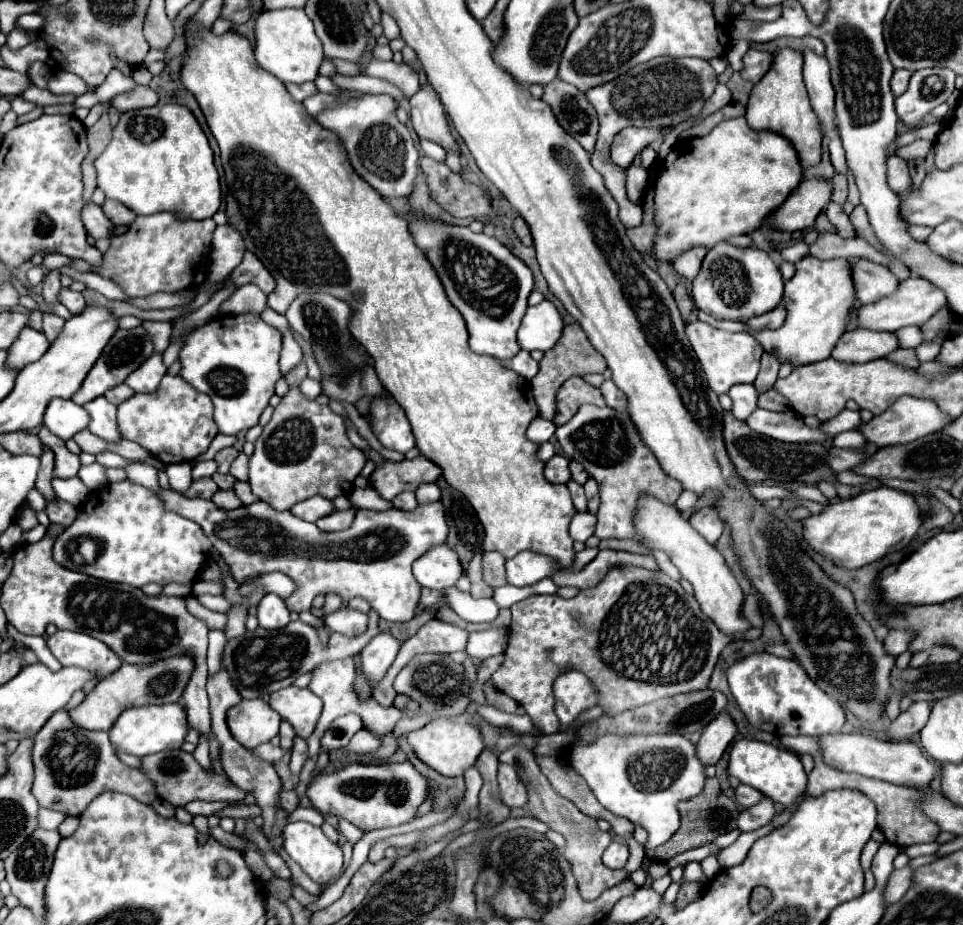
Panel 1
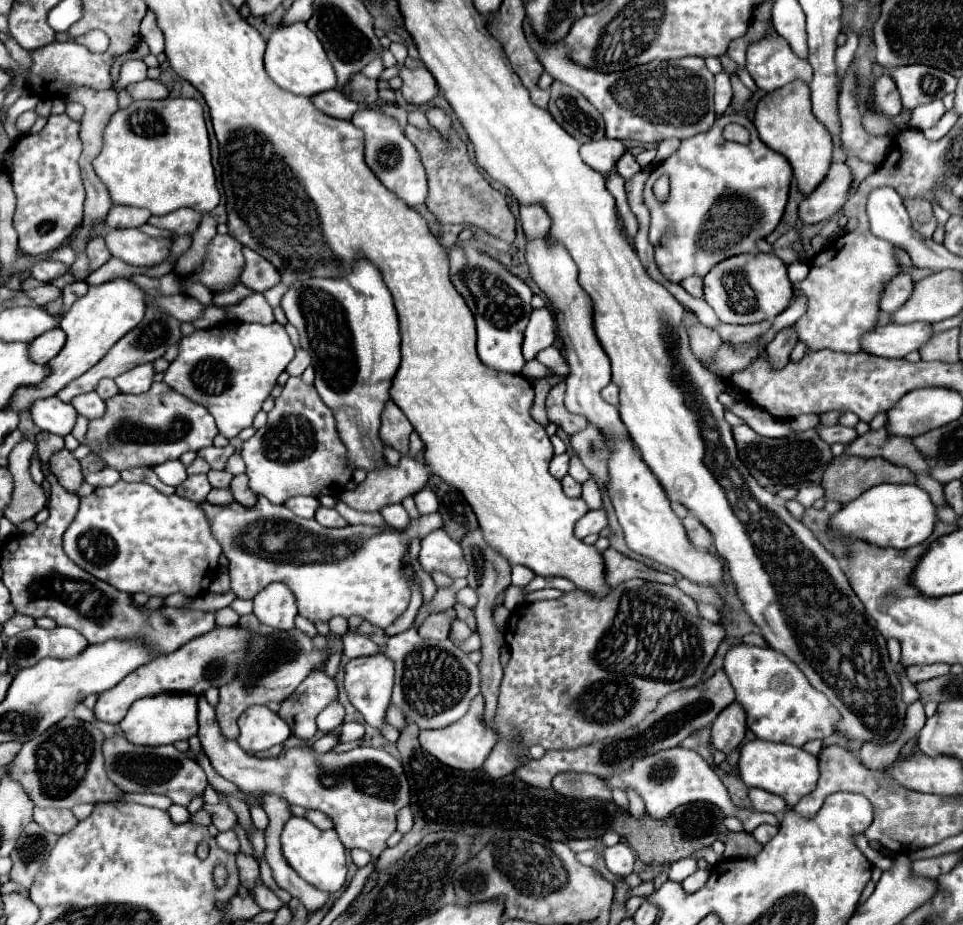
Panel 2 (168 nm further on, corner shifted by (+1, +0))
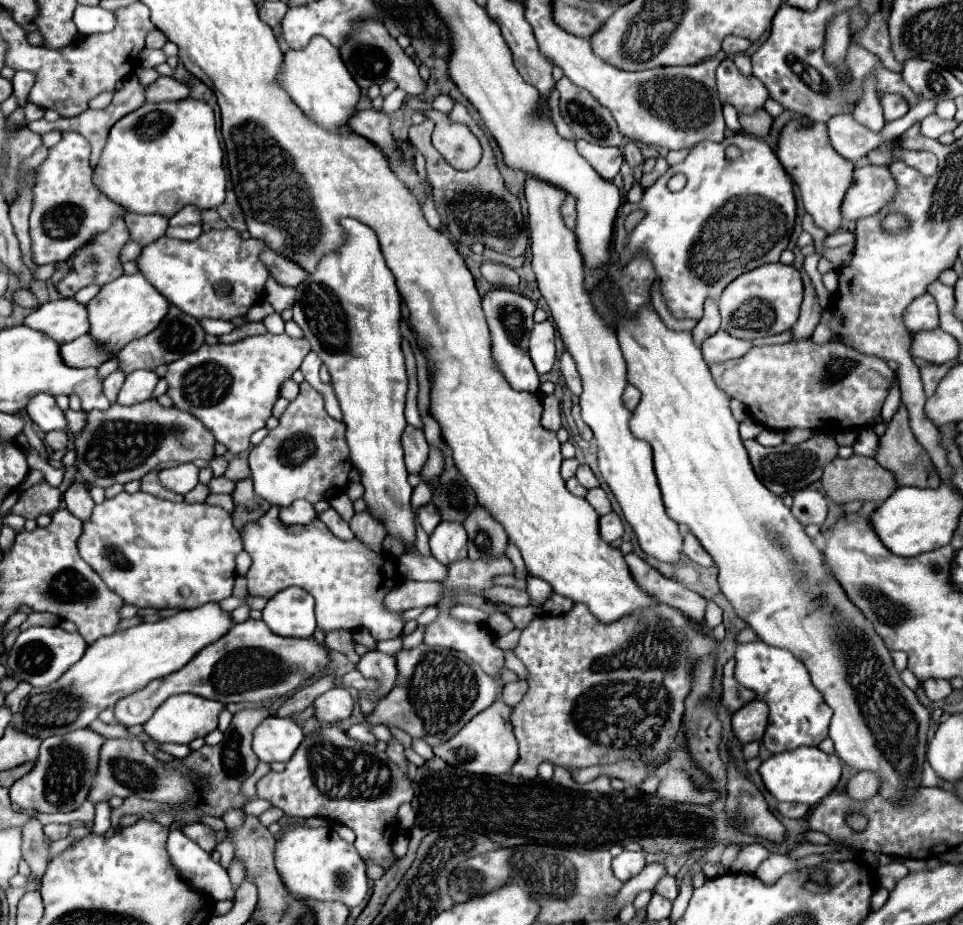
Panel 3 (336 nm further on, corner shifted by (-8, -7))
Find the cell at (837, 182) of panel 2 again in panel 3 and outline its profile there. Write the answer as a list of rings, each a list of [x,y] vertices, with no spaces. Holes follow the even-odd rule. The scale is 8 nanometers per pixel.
[[[862,166],[854,170],[854,184],[848,190],[842,206],[846,220],[860,220],[880,212],[892,202],[896,180],[886,166]]]

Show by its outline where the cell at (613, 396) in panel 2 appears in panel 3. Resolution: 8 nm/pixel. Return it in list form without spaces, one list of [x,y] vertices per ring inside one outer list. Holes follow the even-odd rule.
[[[628,386],[626,392],[624,392],[624,404],[626,404],[626,408],[634,410],[638,406],[638,402],[640,402],[640,390],[634,388],[634,386]]]

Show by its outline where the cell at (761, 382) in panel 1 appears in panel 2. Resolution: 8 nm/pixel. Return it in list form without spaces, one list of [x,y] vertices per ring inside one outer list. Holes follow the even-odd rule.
[[[791,327],[777,333],[777,337],[765,347],[765,355],[767,355],[767,361],[771,363],[771,367],[775,367],[775,369],[785,367],[789,363],[789,353],[793,351],[795,343],[797,343],[797,337],[791,331]]]

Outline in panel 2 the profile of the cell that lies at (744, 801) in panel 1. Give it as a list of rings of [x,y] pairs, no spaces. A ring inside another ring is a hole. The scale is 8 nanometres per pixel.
[[[749,789],[749,799],[755,811],[767,811],[767,813],[779,813],[785,809],[785,801],[773,793],[767,793],[763,789]]]

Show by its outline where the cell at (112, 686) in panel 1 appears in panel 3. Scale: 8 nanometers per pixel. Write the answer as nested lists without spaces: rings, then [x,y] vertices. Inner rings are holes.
[[[248,618],[242,624],[234,624],[232,630],[198,652],[178,672],[152,680],[144,690],[122,698],[116,708],[116,720],[124,726],[144,724],[154,710],[174,694],[190,692],[202,698],[212,698],[224,704],[230,702],[264,702],[280,698],[292,690],[302,688],[310,678],[320,676],[328,666],[328,650],[314,638],[284,638],[274,634],[264,620]]]

